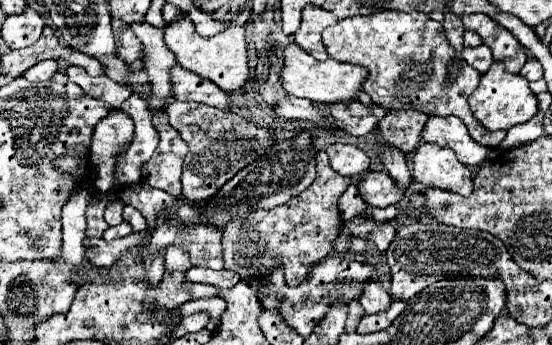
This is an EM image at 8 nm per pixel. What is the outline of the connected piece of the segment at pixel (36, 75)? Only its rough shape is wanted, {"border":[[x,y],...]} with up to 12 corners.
{"border":[[46,59],[28,69],[28,81],[48,81],[56,73],[54,59]]}

